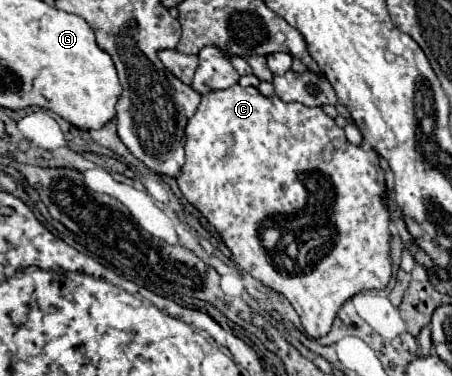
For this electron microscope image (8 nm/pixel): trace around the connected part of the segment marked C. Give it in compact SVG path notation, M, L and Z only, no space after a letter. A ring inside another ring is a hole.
M232 85L228 89L202 95L202 101L200 101L194 117L190 117L188 125L186 125L186 163L182 167L182 175L178 177L178 187L180 187L182 195L188 199L188 203L194 205L204 215L206 223L216 229L216 233L220 235L224 245L230 249L236 265L240 265L244 271L248 271L254 279L260 279L264 285L282 293L294 305L296 313L300 315L304 331L314 339L324 337L330 331L336 313L352 295L356 295L364 289L384 289L390 281L390 231L388 231L390 217L388 217L386 205L382 205L382 199L380 199L380 195L386 189L386 181L384 181L384 171L378 165L378 155L372 149L354 147L352 143L348 143L344 129L340 129L334 123L334 119L330 119L322 111L322 107L306 107L302 103L284 103L276 95L264 97L256 87L240 87L240 85ZM276 215L282 217L284 221L288 221L288 229L296 235L298 253L294 259L288 257L288 253L284 249L282 251L280 249L272 249L272 251L264 249L264 243L262 243L264 223L270 219L276 219Z

